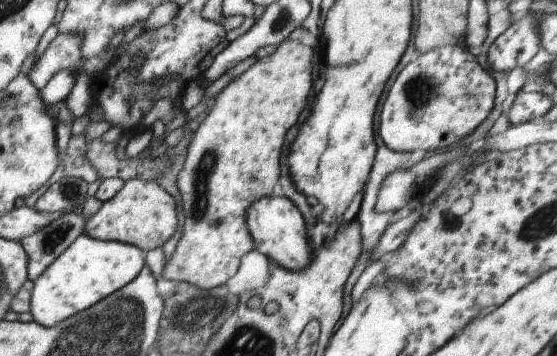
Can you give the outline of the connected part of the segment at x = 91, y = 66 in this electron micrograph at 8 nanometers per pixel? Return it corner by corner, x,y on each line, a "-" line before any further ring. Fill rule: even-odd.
59,33
47,47
37,63
33,64
27,77
41,91
55,73
61,69
83,70
91,78
103,72
107,63
99,63
97,55
89,59
81,59
83,37
75,33

